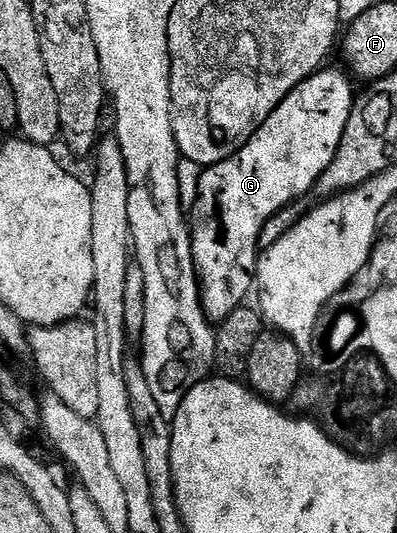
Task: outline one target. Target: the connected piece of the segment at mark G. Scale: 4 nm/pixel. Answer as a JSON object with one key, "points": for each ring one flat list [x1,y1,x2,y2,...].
{"points":[[323,67,295,86,235,156,219,164,211,164,203,171,198,197,192,209,190,241,194,268,200,281,202,309,211,321,226,320,228,314,243,307,245,300,242,299,255,287,255,265,260,253,258,239,260,230,264,230,264,222,268,222,268,218,272,218,282,208,301,201,305,192,306,195,313,193,314,183,320,174,324,174,324,170,328,170,332,158,336,158,340,138,354,109,356,91,350,85,351,77,345,71,337,72,330,67]]}

